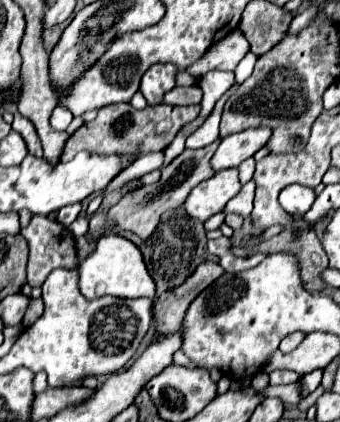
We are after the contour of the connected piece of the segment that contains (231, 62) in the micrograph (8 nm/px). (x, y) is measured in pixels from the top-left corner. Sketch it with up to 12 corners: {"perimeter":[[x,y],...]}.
{"perimeter":[[234,31],[186,71],[200,79],[212,69],[234,71],[250,51]]}

